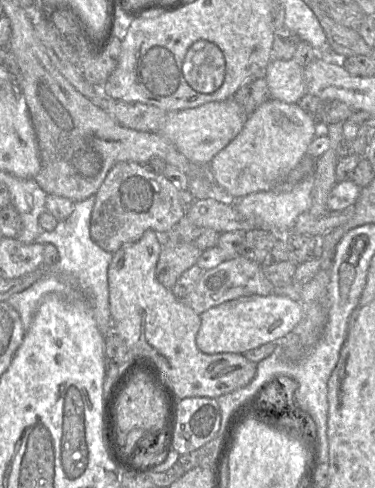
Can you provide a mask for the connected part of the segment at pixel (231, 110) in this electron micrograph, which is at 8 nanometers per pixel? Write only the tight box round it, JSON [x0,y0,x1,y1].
[159,98,250,165]

